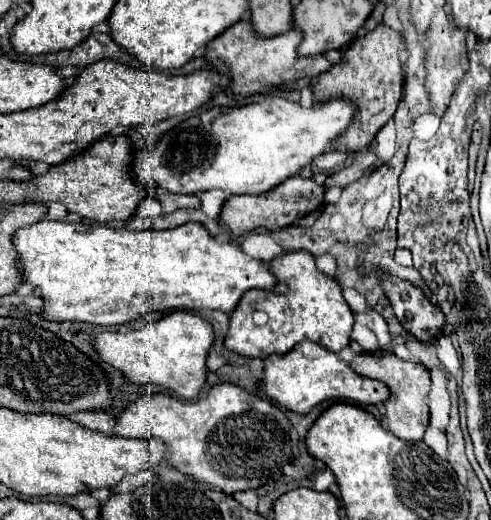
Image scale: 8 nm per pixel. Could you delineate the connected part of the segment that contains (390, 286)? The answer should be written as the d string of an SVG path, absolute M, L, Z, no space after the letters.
M384 276L382 284L402 326L420 342L436 338L436 332L444 326L444 314L424 292L396 276Z

